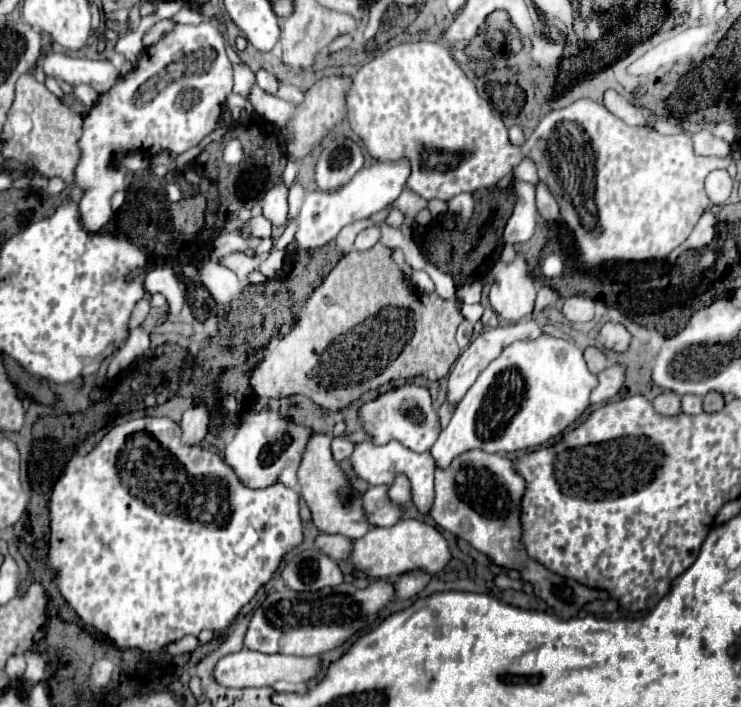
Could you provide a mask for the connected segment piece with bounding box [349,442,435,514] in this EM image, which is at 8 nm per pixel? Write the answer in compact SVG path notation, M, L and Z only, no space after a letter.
M361 442L361 444L355 444L351 456L349 456L349 462L351 462L351 468L353 472L363 478L365 482L369 482L371 486L375 484L389 484L393 480L395 474L405 474L409 480L411 480L411 486L413 486L413 504L417 506L419 514L431 514L431 506L433 506L433 472L435 472L435 466L433 466L433 458L429 452L423 452L423 454L417 454L405 446L401 446L399 442L389 442L385 446L373 446L371 442Z

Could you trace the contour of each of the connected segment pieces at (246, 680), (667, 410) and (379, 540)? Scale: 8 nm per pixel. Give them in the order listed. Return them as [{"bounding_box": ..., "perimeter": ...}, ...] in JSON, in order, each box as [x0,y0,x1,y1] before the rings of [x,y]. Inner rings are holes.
[{"bounding_box":[213,648,319,688],"perimeter":[[[243,648],[239,652],[223,656],[213,668],[213,678],[221,686],[229,686],[229,688],[247,688],[247,686],[261,688],[261,686],[273,686],[277,680],[287,680],[291,684],[309,682],[313,676],[317,676],[317,672],[319,672],[317,656],[299,658],[299,656],[285,656],[285,654],[263,654]]]},{"bounding_box":[653,392,681,416],"perimeter":[[[663,392],[653,400],[653,406],[659,414],[665,416],[675,416],[681,412],[681,396],[673,394],[673,392]]]},{"bounding_box":[347,520,449,578],"perimeter":[[[399,520],[391,528],[371,528],[363,538],[353,540],[353,550],[347,562],[353,570],[367,574],[369,578],[395,578],[409,570],[425,568],[429,574],[437,574],[449,562],[449,544],[441,532],[423,520]]]}]

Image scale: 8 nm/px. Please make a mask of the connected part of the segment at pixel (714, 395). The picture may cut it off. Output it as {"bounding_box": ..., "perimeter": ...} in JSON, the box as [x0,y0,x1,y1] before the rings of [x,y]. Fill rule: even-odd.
{"bounding_box":[703,392,725,412],"perimeter":[[[709,392],[703,400],[703,410],[705,412],[719,412],[725,406],[725,400],[719,392]]]}

